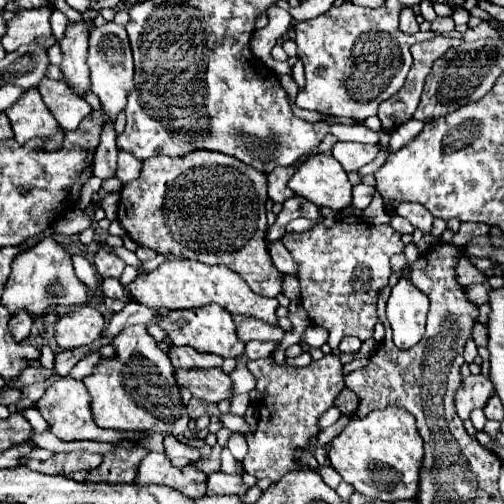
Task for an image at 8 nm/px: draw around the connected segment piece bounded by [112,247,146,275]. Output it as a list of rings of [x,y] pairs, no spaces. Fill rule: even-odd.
[[[116,247],[116,249],[112,249],[126,265],[132,265],[132,267],[136,267],[136,271],[138,271],[138,275],[144,275],[146,271],[140,267],[140,259],[136,257],[136,253],[132,253],[132,251],[128,251],[126,247]]]

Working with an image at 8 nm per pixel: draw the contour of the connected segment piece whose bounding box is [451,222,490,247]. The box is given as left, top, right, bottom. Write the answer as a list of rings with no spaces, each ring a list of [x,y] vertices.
[[[466,222],[461,223],[458,232],[456,232],[451,243],[464,247],[473,237],[488,235],[490,226],[484,223]]]

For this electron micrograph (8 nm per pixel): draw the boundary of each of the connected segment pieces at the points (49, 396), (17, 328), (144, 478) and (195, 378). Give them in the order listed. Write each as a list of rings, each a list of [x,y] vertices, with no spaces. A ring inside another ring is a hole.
[[[62,377],[56,383],[52,383],[44,397],[38,399],[36,409],[40,411],[40,415],[46,419],[50,431],[62,439],[62,441],[82,441],[82,439],[90,439],[90,441],[108,441],[112,443],[112,435],[104,429],[100,429],[94,419],[92,419],[92,411],[90,411],[90,395],[84,387],[82,381],[76,381],[72,377]]]
[[[18,313],[8,323],[8,329],[10,329],[14,341],[18,341],[18,343],[22,343],[30,335],[30,327],[32,327],[32,317],[28,317],[26,313]]]
[[[148,453],[138,467],[135,483],[167,485],[190,497],[202,497],[207,491],[207,476],[194,467],[174,467],[164,453]]]
[[[178,369],[176,381],[208,403],[220,403],[232,397],[232,379],[222,369]]]

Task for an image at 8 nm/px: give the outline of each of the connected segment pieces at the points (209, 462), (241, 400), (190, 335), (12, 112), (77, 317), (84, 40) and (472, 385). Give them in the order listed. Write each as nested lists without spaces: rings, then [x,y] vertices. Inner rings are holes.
[[[214,445],[214,447],[212,447],[212,455],[210,455],[208,459],[200,459],[198,463],[194,463],[194,467],[204,469],[206,475],[220,471],[220,451],[222,451],[222,447],[220,447],[220,445]]]
[[[248,393],[236,395],[236,397],[232,397],[230,413],[232,413],[232,415],[244,415],[246,409],[248,409],[248,405],[250,405],[250,395],[248,395]]]
[[[204,305],[200,309],[184,309],[184,311],[168,311],[160,319],[160,329],[166,333],[170,345],[182,347],[188,345],[200,353],[214,353],[220,357],[240,357],[244,351],[244,343],[236,337],[236,327],[232,315],[220,305]]]
[[[36,87],[28,89],[4,113],[12,123],[16,141],[26,143],[28,139],[44,137],[44,139],[48,139],[46,141],[48,151],[54,151],[54,149],[58,149],[62,145],[62,129],[60,129],[58,121],[54,119],[54,115],[44,105],[42,95],[40,95],[40,91]]]
[[[90,305],[78,307],[72,315],[60,317],[54,325],[56,343],[62,349],[76,349],[82,345],[90,345],[102,335],[104,317]]]
[[[82,19],[80,23],[68,25],[64,31],[64,37],[60,39],[62,49],[62,65],[64,77],[68,85],[74,89],[74,93],[84,93],[90,89],[88,85],[88,33],[92,23],[88,19]]]
[[[470,375],[462,381],[456,393],[456,409],[458,417],[466,421],[472,409],[484,409],[488,399],[494,395],[494,385],[484,375]]]

